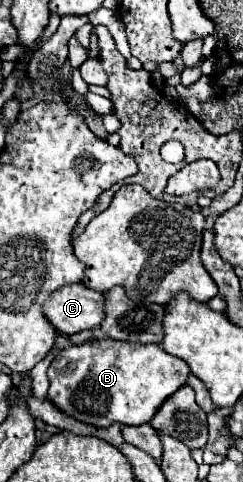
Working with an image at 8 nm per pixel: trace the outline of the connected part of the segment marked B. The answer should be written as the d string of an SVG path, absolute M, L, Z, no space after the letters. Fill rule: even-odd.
M102 337L54 355L48 367L48 399L66 415L96 427L110 427L112 423L142 425L150 423L162 403L186 385L188 375L190 367L182 359L168 355L160 345Z

